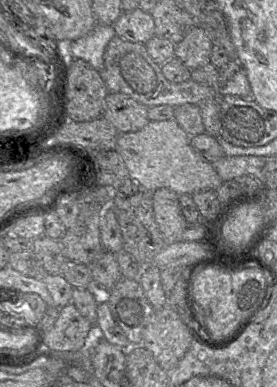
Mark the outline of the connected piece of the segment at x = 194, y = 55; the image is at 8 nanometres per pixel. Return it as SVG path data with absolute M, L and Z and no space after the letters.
M195 25L186 36L175 45L174 56L190 70L210 63L213 43L207 32Z

